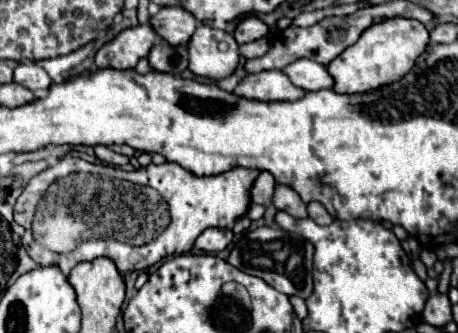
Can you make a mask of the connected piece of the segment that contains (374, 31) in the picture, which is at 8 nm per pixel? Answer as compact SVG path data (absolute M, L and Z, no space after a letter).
M388 17L384 21L370 25L352 47L344 49L326 67L328 73L336 81L334 91L336 93L366 93L386 83L398 81L412 69L412 65L416 63L416 57L424 53L428 43L430 43L430 31L424 27L424 23L416 19Z

